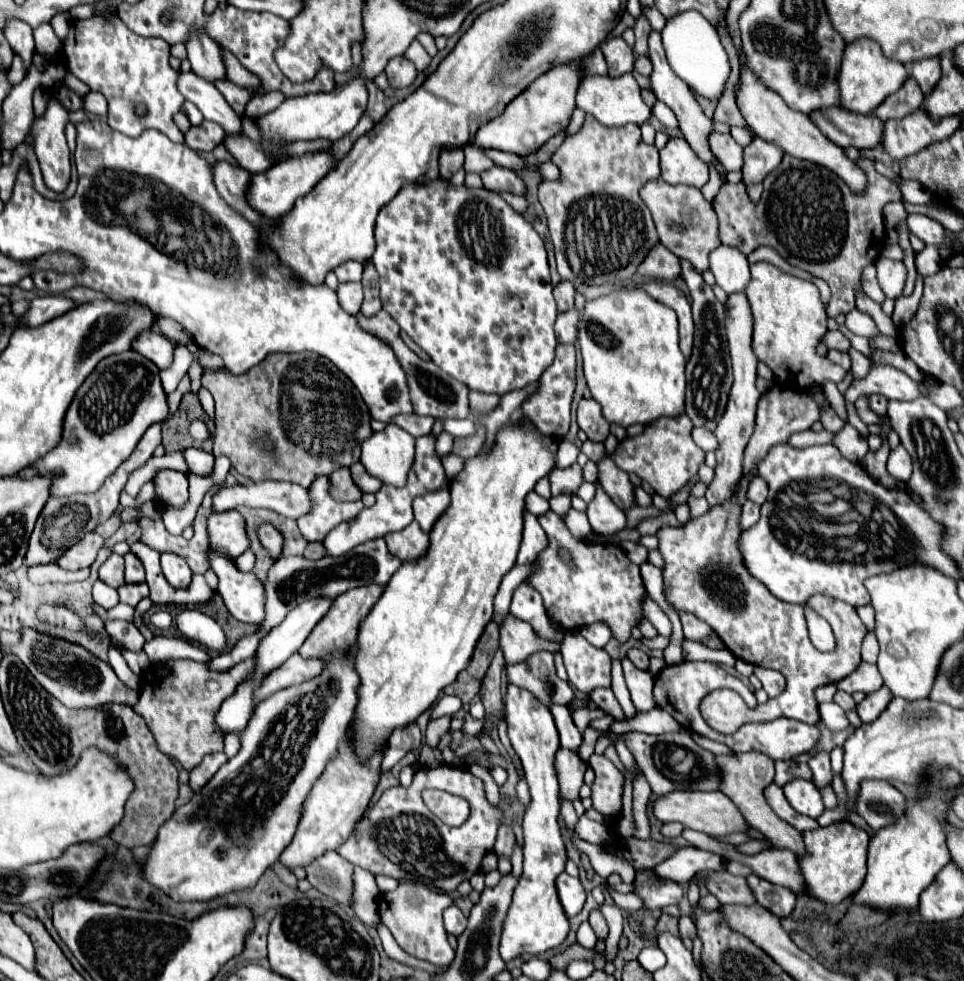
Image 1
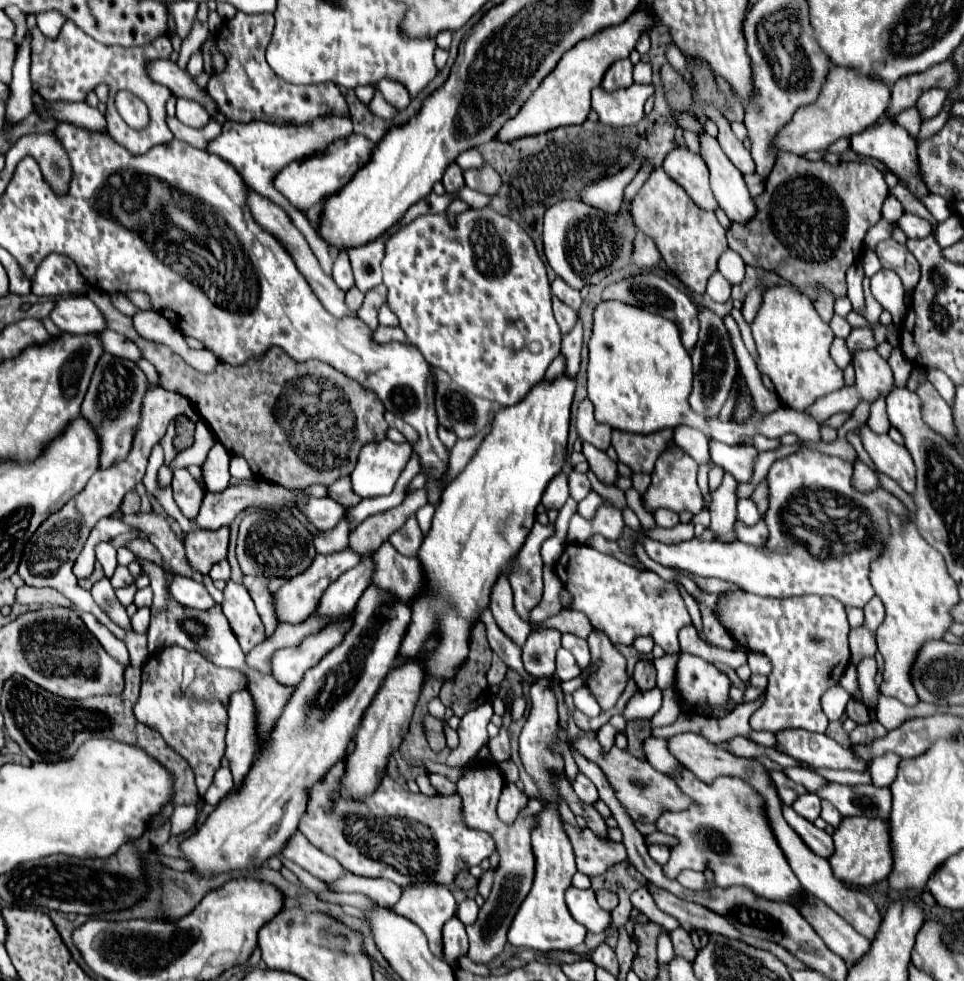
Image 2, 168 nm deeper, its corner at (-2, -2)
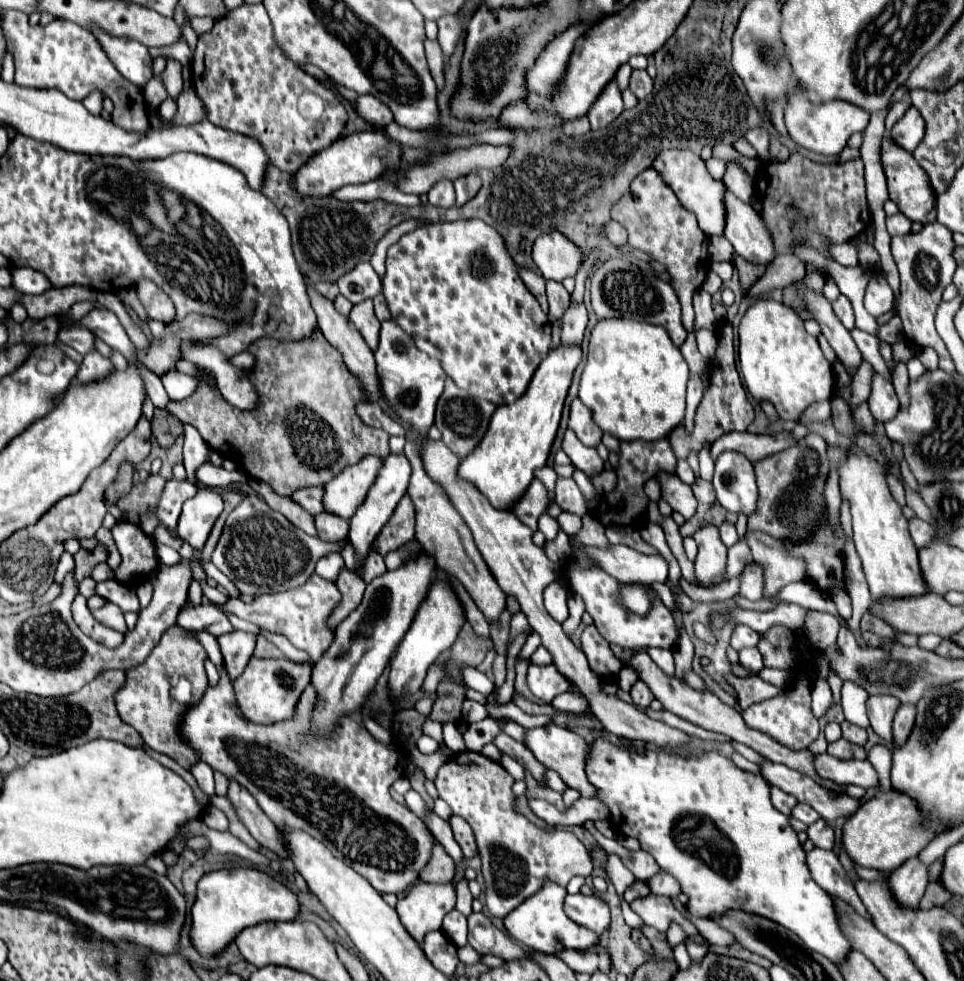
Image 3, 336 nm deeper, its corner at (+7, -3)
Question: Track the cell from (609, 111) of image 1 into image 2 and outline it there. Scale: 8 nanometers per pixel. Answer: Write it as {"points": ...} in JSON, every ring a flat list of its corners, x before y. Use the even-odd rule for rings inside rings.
{"points":[[632,84,614,92,598,86,592,90,592,110,598,114,602,124,632,126,644,118,644,102,653,93,652,85]]}

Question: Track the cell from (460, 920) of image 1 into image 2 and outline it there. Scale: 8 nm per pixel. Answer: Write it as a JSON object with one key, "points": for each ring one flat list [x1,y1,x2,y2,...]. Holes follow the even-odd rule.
{"points":[[452,916,444,924,442,936,444,936,446,962,448,964,456,964,456,960,468,952,468,934,466,934,464,924,458,920,458,916]]}

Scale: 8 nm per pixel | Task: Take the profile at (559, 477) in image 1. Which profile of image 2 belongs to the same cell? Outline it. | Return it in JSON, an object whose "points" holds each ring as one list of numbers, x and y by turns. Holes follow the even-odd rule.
{"points":[[560,472,560,474,556,474,556,476,550,480,550,484,548,484,546,492,544,492,542,504,546,506,546,510,550,510,550,508,560,510,560,508,564,506,564,502,568,500,568,496,570,496,568,474,566,474,566,472]]}

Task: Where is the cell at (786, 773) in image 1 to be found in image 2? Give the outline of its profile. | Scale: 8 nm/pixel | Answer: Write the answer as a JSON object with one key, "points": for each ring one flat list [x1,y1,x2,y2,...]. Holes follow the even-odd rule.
{"points":[[774,770,770,776,772,776,772,780,774,780,776,788,778,788,778,794,780,794,784,804,792,804,798,796,806,794,806,788,802,784,792,782,782,770]]}

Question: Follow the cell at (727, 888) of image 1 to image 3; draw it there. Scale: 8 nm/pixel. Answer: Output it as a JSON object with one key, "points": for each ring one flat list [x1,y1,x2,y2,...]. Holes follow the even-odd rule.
{"points":[[659,871,655,877,647,881,647,887,653,895,667,895,667,897,679,897,681,889,677,887,677,881,671,875,665,875,665,871]]}

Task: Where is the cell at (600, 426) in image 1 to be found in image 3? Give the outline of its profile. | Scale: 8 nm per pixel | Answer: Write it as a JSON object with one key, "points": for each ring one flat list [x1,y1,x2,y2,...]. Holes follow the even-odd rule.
{"points":[[575,399,571,403,571,417,569,417,569,427,577,433,579,441,585,443,587,447,597,447,601,443,603,431,595,425,591,411,581,403,581,399]]}

